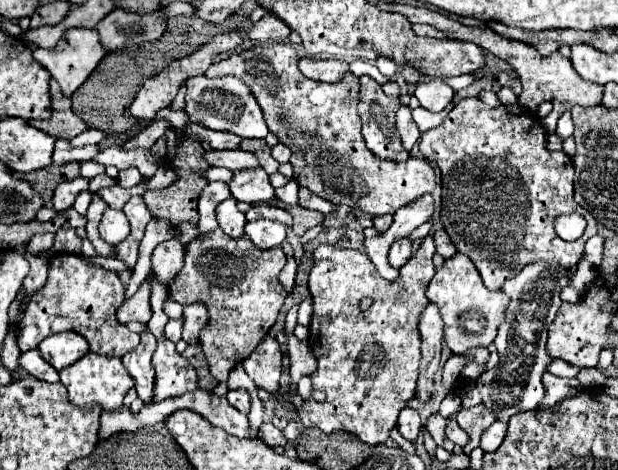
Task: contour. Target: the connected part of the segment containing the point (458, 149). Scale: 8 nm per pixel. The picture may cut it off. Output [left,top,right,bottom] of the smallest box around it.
[419,98,597,290]

